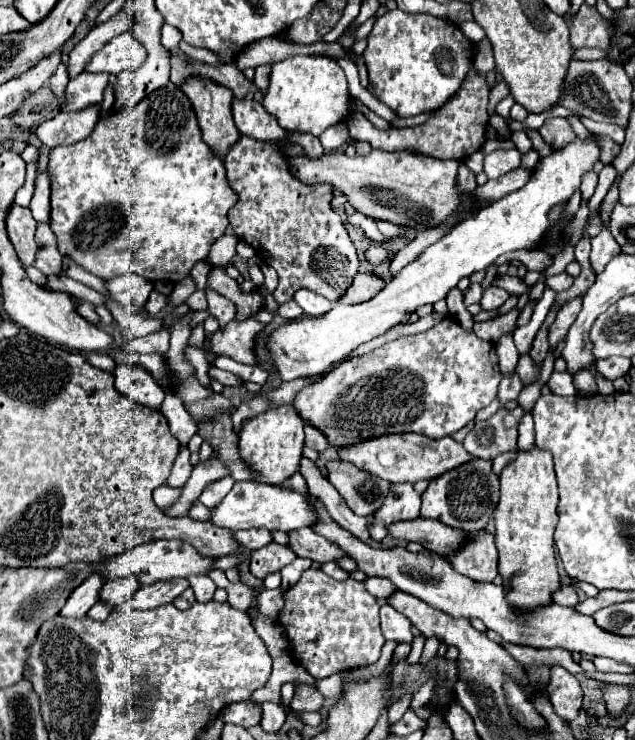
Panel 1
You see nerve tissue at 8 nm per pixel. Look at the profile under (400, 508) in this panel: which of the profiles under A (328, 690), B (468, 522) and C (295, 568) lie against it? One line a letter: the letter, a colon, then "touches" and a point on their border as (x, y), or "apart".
A: apart
B: touches (420, 505)
C: apart

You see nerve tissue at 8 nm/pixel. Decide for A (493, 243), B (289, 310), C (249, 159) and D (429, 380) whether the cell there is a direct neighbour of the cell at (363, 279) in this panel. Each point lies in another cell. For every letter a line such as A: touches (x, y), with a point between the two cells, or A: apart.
A: touches (365, 300)
B: apart
C: touches (347, 288)
D: apart

